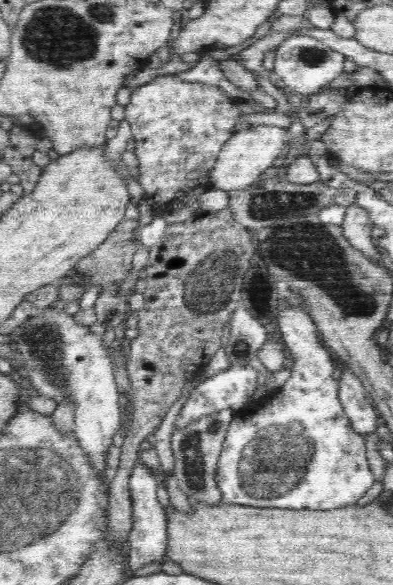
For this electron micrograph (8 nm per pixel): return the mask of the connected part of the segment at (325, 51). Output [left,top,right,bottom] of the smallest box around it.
[273,35,346,97]

